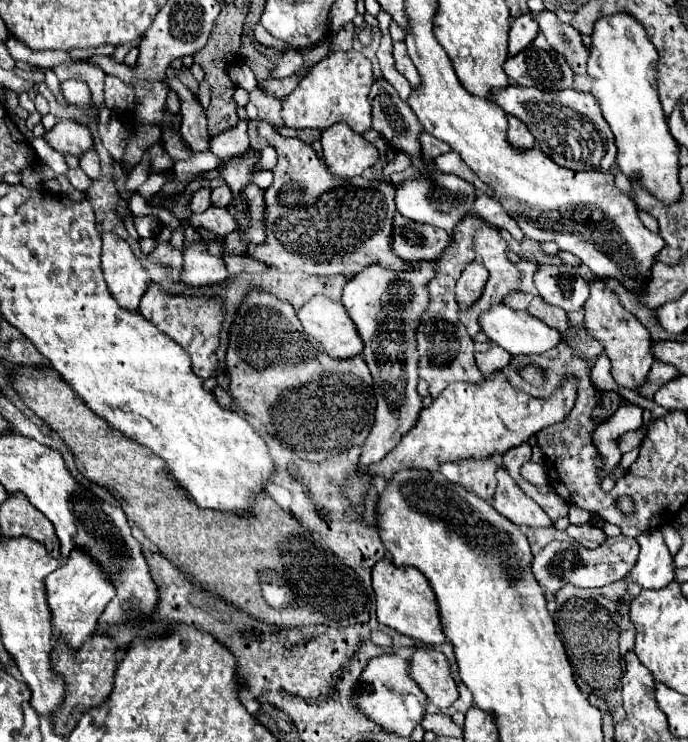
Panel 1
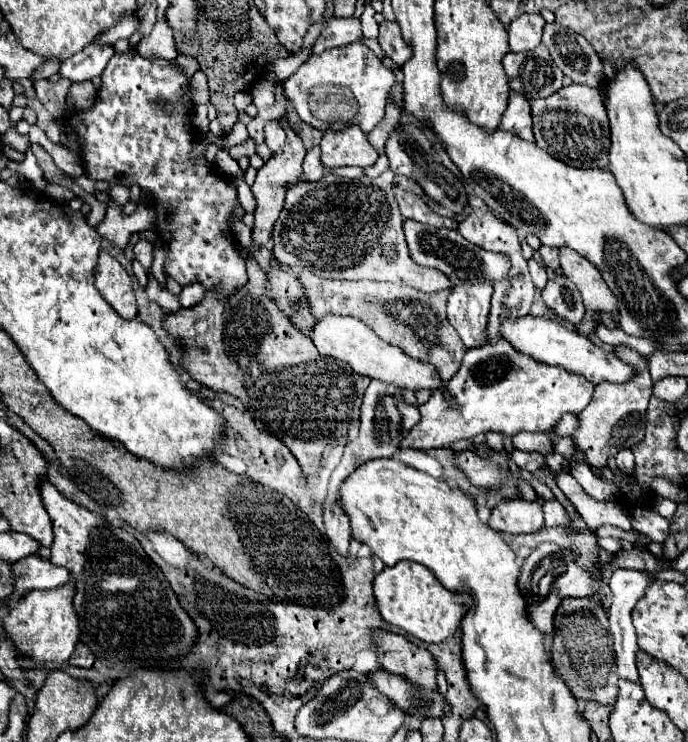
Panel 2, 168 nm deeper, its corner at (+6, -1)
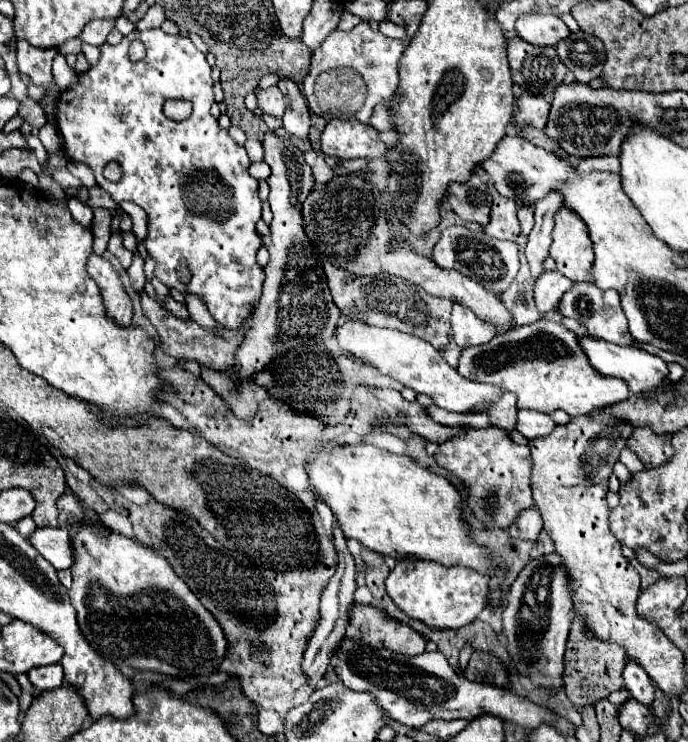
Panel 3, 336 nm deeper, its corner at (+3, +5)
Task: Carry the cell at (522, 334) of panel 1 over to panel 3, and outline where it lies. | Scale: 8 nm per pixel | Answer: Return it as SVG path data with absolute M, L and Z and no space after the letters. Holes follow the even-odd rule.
M590 336L580 338L580 348L584 348L584 354L588 356L588 362L592 364L592 368L596 368L596 372L600 372L602 376L614 376L620 378L628 384L632 394L642 394L646 396L650 390L656 390L666 382L666 374L668 374L668 366L662 358L652 356L644 350L638 350L634 346L618 346L618 344L608 344L606 340L596 340Z

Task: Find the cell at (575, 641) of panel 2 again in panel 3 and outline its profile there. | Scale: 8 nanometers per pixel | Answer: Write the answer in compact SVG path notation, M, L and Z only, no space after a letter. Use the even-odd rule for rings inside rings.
M576 616L572 620L568 646L564 654L564 692L576 706L592 706L600 698L622 688L622 668L626 662L626 652L612 640L596 640L594 632L584 624L584 618Z

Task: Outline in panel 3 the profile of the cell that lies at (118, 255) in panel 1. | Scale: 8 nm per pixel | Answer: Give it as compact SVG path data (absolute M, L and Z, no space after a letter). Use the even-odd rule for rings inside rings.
M92 254L88 260L88 274L100 286L108 316L122 326L130 326L130 320L134 314L132 300L126 294L122 280L120 280L120 274L114 270L114 266L106 258Z

